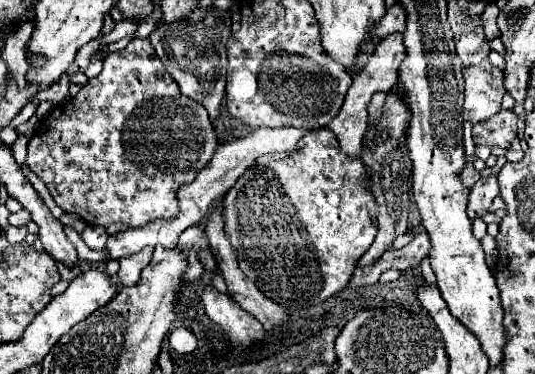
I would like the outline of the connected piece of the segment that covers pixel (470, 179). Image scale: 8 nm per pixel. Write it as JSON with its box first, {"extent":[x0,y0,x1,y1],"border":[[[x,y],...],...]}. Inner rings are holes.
{"extent":[459,161,481,189],"border":[[[465,161],[463,169],[461,169],[461,173],[459,173],[459,179],[461,179],[461,183],[463,183],[465,187],[469,187],[469,189],[481,179],[479,171],[473,167],[473,161]]]}

